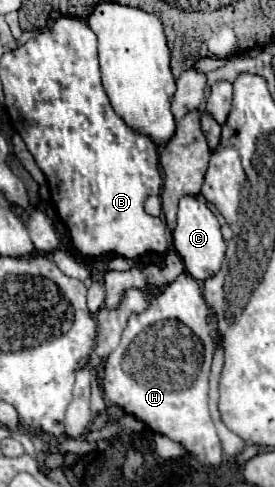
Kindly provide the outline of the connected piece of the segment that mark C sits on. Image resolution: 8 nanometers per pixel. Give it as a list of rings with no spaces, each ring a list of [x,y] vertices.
[[[184,195],[180,199],[178,223],[172,231],[172,237],[174,237],[174,247],[186,265],[186,271],[194,279],[206,281],[208,277],[212,277],[220,269],[222,259],[224,259],[224,251],[226,251],[226,243],[220,233],[220,223],[218,223],[216,215],[210,211],[210,207],[206,205],[206,199],[200,199],[194,195]]]

